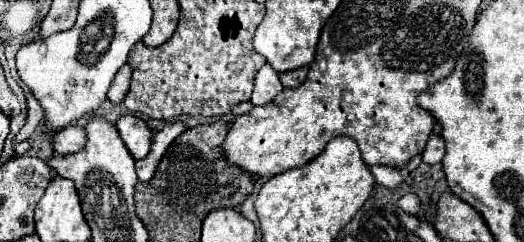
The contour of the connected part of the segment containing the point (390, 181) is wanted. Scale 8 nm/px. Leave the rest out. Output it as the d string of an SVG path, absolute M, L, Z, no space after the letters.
M371 166L371 172L373 172L377 184L387 186L387 188L397 188L405 180L401 170L389 168L389 166Z

